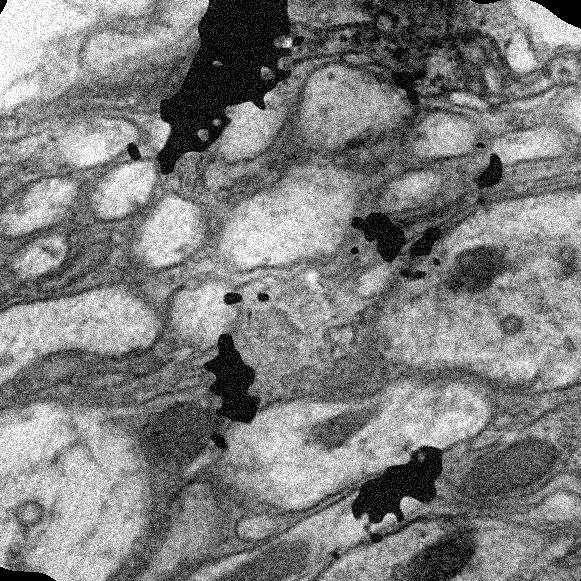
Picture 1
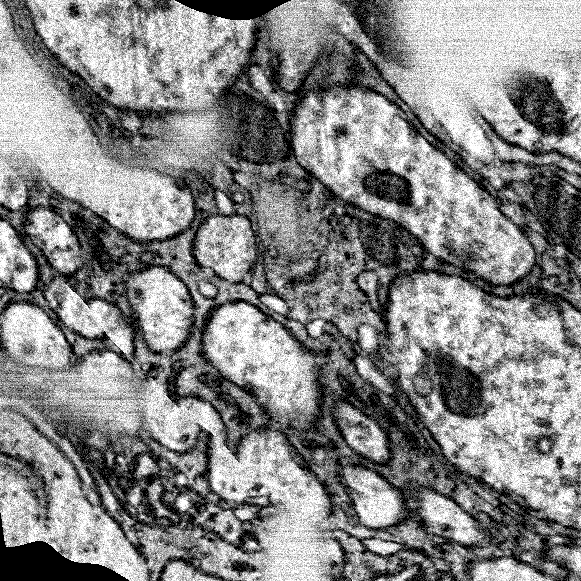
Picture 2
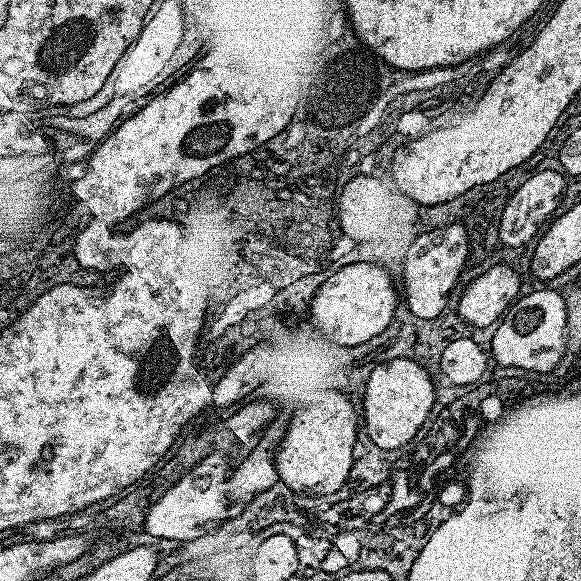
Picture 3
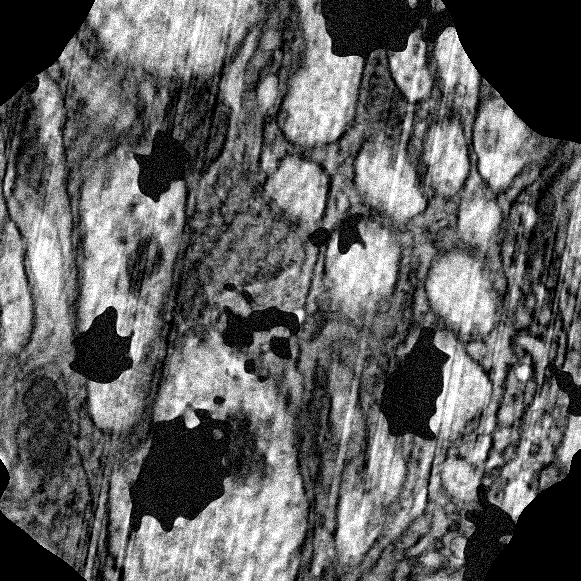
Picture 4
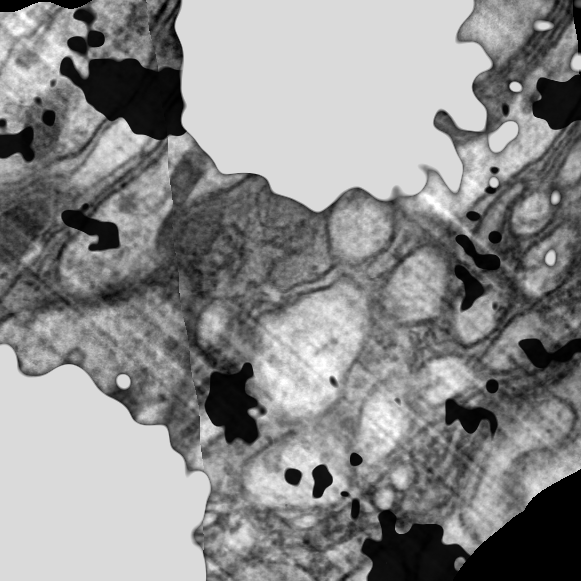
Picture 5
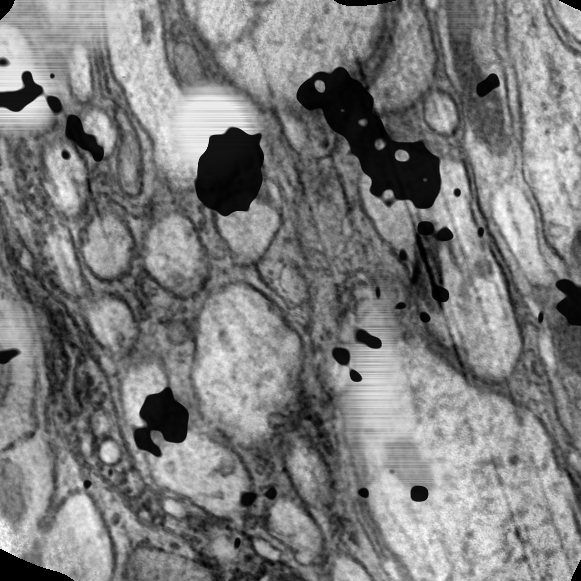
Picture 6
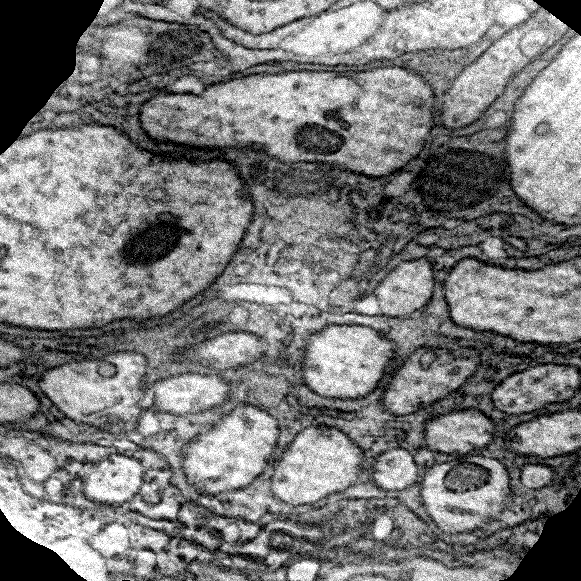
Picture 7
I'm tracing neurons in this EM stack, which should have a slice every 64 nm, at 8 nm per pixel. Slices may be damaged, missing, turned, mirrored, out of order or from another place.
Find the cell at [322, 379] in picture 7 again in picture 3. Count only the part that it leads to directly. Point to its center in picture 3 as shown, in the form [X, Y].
[358, 303]

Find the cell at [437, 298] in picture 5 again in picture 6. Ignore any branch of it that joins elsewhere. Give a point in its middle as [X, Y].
[173, 257]

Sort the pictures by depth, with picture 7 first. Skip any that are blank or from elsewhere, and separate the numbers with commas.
7, 3, 4, 2, 1, 5, 6

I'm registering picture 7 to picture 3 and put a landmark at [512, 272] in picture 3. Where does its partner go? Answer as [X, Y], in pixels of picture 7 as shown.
[480, 427]

